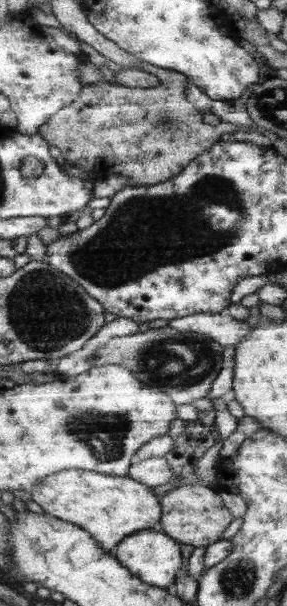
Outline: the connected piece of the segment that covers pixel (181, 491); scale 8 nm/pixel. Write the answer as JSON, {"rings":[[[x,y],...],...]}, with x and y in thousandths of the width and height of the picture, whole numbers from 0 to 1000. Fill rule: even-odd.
{"rings":[[[620,799],[606,807],[557,818],[568,832],[561,866],[568,880],[613,889],[627,898],[655,898],[725,904],[739,896],[770,893],[774,883],[815,860],[808,843],[780,833],[760,817],[760,804],[707,802],[707,799]]]}

